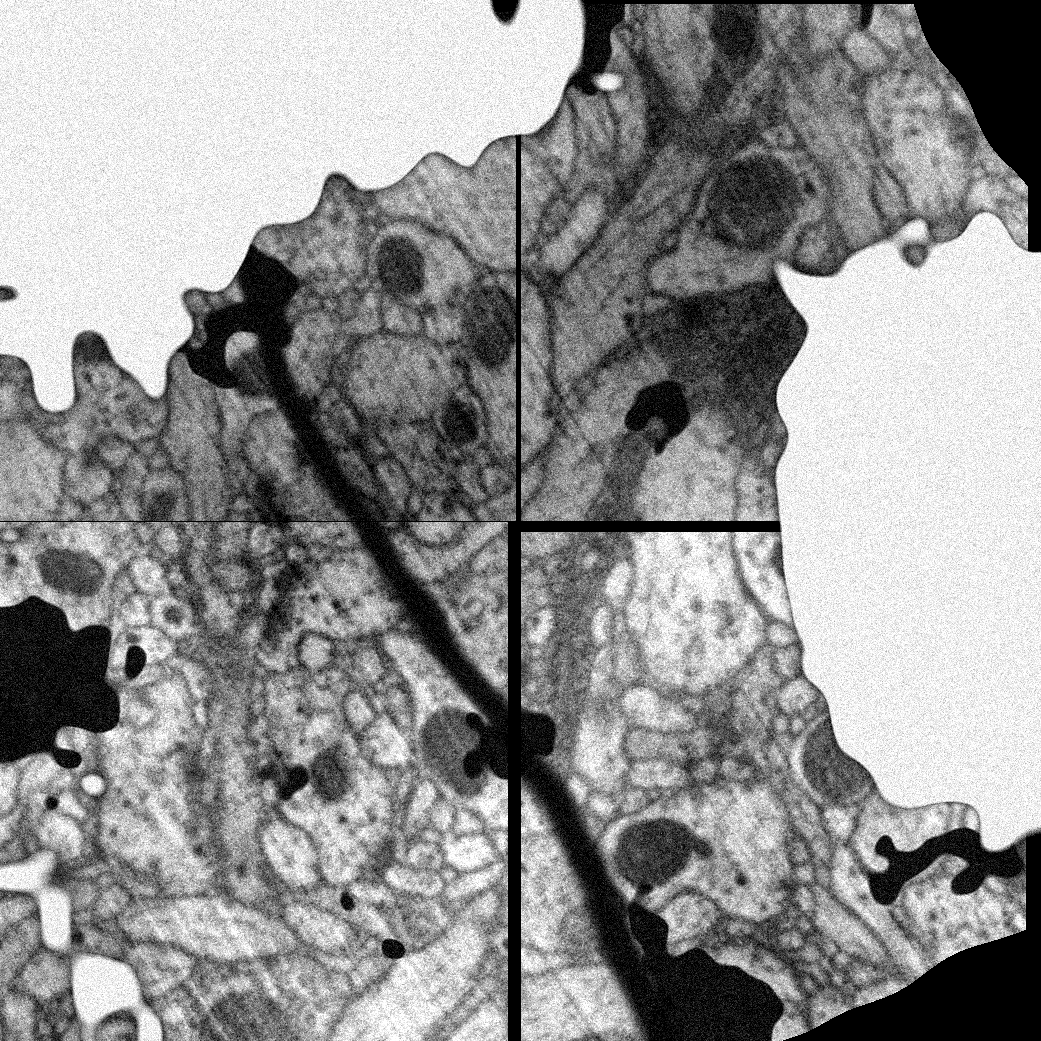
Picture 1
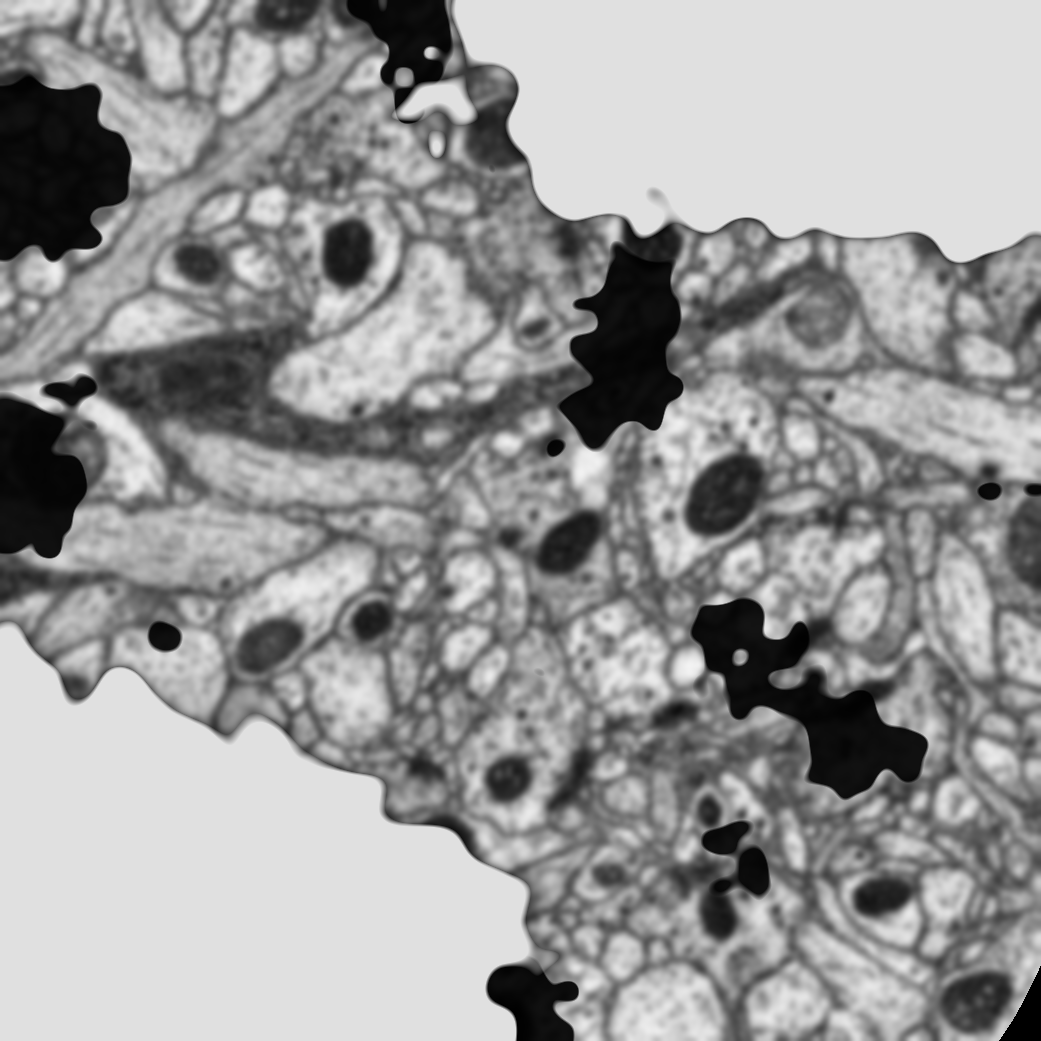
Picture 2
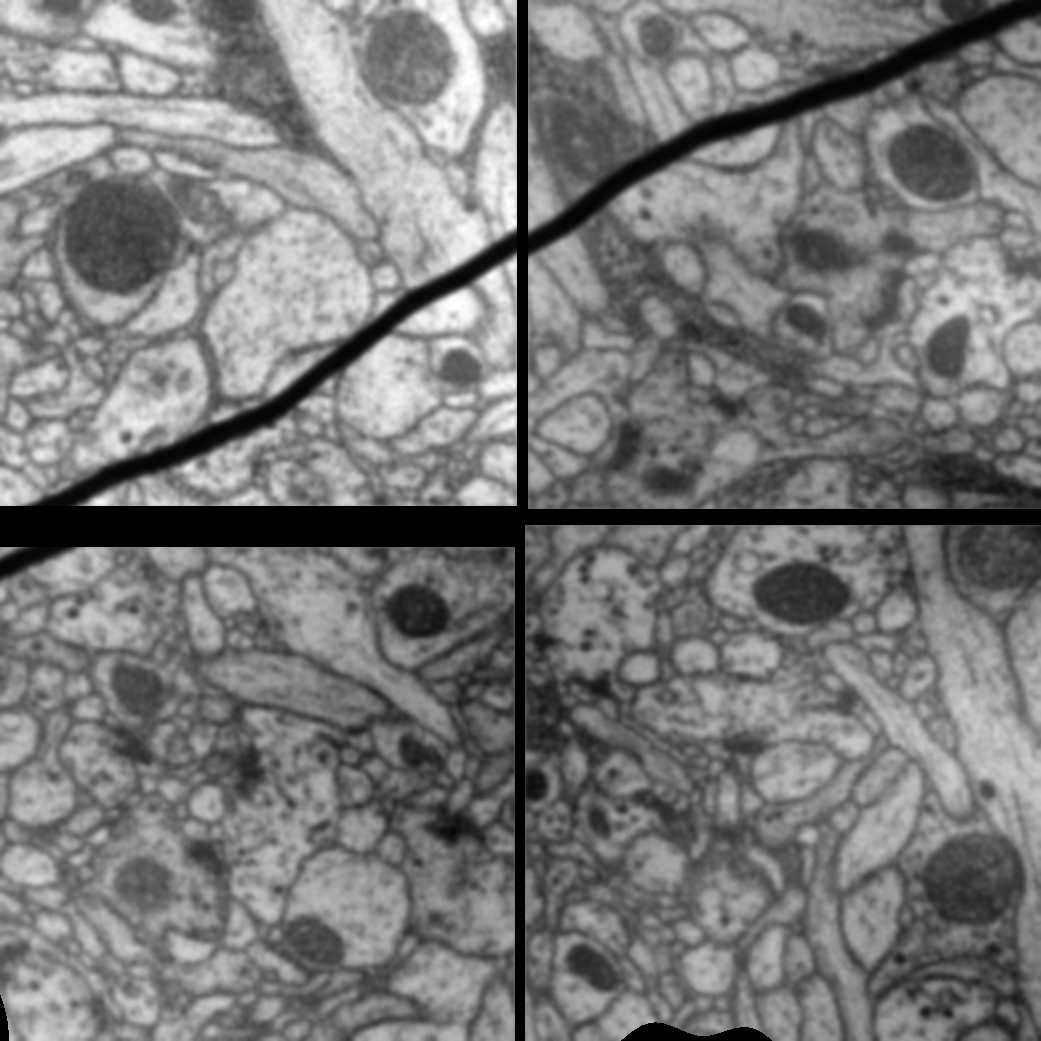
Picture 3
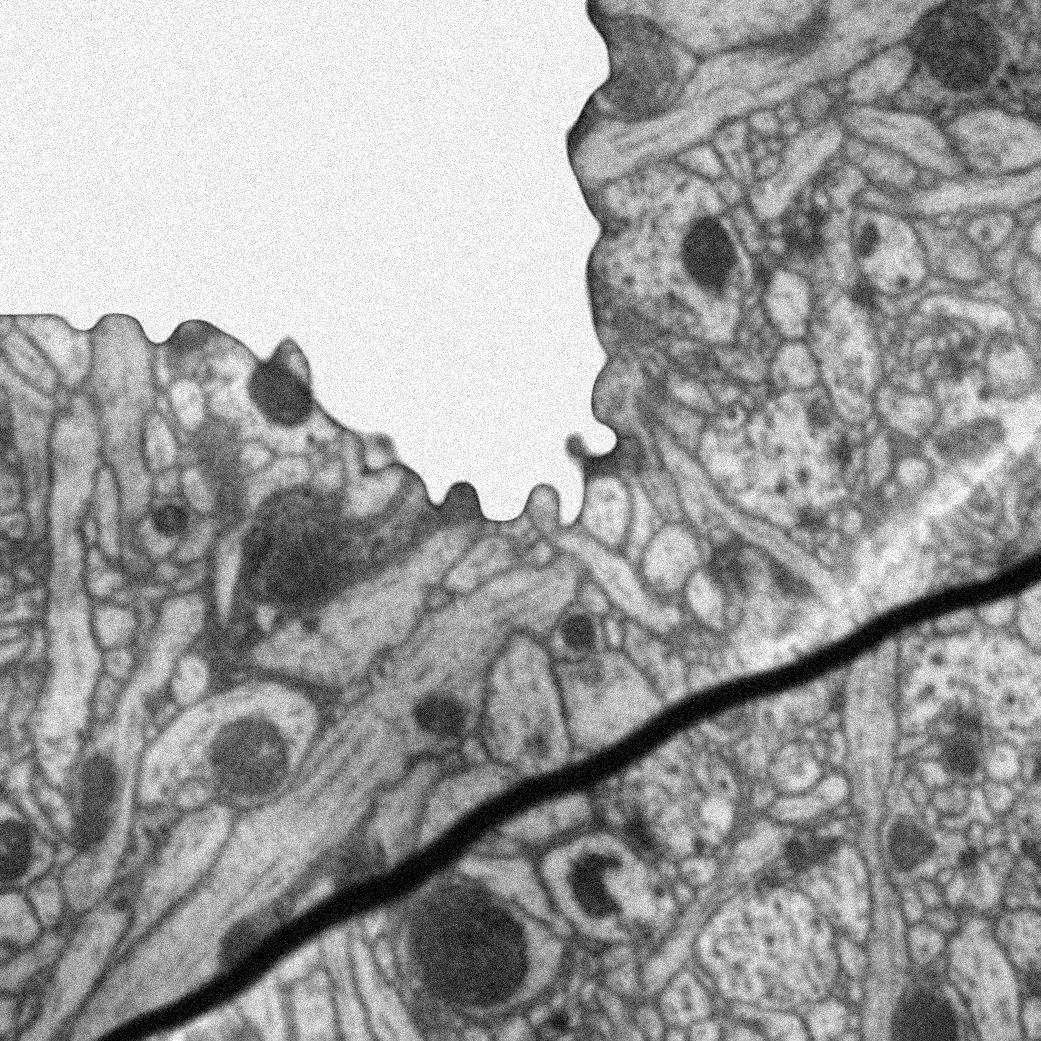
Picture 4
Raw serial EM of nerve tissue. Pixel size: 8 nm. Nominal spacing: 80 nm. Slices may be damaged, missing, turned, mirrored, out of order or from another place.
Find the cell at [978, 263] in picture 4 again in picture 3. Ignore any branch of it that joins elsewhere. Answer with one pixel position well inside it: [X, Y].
[775, 826]

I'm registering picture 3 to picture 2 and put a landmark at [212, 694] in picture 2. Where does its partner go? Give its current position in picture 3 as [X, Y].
[323, 331]

